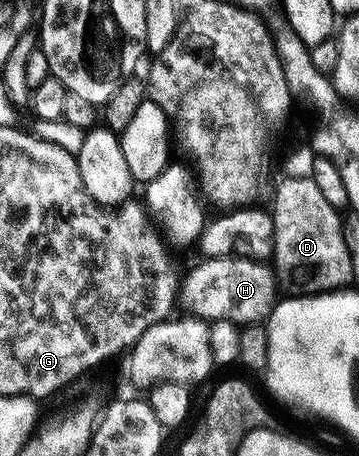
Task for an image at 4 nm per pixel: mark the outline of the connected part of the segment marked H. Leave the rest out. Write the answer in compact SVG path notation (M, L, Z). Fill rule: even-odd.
M240 256L205 258L183 282L183 306L190 315L206 320L226 318L238 324L261 324L278 305L279 279L264 261Z

